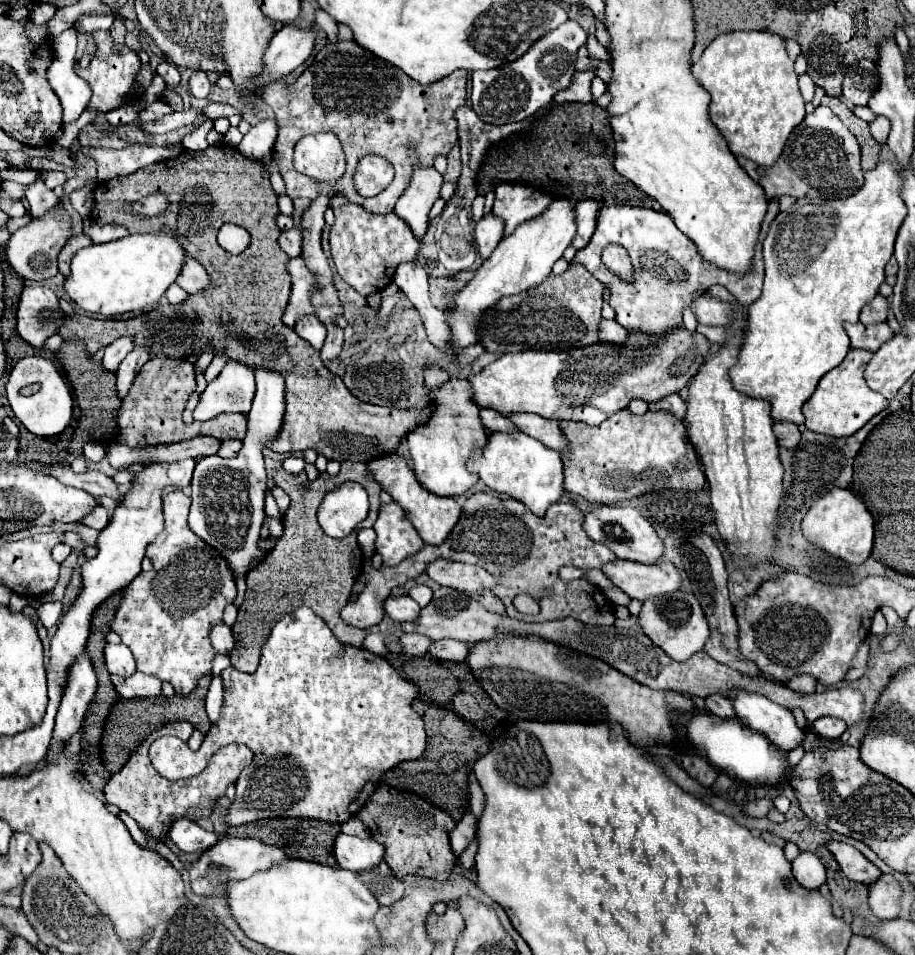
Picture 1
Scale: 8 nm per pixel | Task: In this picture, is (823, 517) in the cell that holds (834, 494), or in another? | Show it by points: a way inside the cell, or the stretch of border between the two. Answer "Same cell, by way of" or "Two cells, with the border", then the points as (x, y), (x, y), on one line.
Same cell, by way of (828, 516)

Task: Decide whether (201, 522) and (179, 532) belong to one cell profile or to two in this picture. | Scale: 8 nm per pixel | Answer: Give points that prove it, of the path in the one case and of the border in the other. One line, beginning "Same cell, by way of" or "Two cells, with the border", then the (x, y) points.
Two cells, with the border (190, 497), (191, 508), (190, 512), (188, 512), (188, 526), (204, 542), (214, 547), (214, 550), (219, 551), (231, 568)

